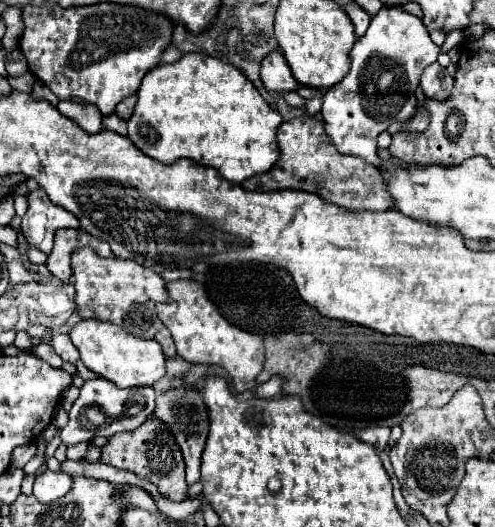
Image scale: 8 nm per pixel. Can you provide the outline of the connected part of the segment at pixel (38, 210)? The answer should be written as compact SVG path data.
M42 188L32 190L28 194L28 212L20 224L20 232L28 244L50 254L58 228L80 228L80 222L68 210L52 204Z

